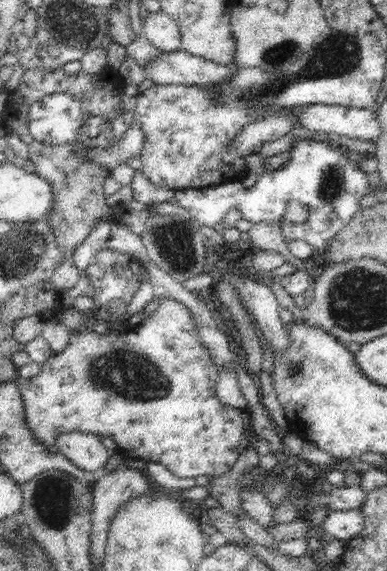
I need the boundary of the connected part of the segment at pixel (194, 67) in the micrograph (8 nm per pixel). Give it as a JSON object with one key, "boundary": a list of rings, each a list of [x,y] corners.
{"boundary":[[[183,50],[164,52],[155,61],[143,67],[145,77],[159,85],[198,85],[211,87],[227,81],[235,75],[233,63],[219,65],[213,61],[195,57]]]}

